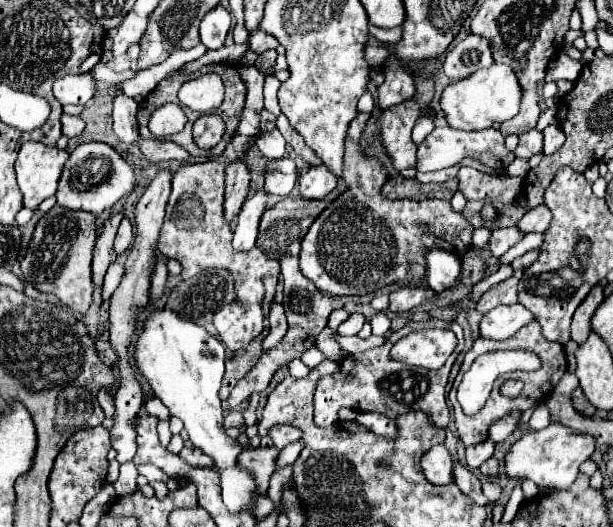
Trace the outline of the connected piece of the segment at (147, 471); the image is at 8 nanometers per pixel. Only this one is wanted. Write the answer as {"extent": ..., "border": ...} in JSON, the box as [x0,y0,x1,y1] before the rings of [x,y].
{"extent":[138,463,172,483],"border":[[[146,463],[146,465],[140,465],[140,467],[138,467],[138,473],[144,475],[148,481],[164,481],[164,483],[172,481],[170,475],[164,475],[164,471],[160,471],[160,469],[156,469],[156,467],[148,465],[148,463]]]}

